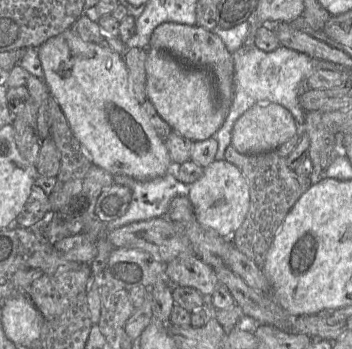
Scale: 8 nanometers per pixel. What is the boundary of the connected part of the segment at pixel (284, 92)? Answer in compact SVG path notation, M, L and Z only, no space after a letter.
M255 44L251 46L243 45L232 55L235 67L235 94L229 114L215 134L218 141L216 160L225 159L225 151L231 145L232 130L236 120L256 103L272 102L284 106L292 113L297 125L302 129L305 111L299 103L301 86L306 83L306 79L314 72L314 59L317 59L281 44L271 52L262 51Z

